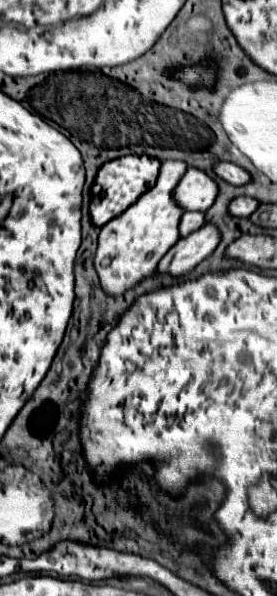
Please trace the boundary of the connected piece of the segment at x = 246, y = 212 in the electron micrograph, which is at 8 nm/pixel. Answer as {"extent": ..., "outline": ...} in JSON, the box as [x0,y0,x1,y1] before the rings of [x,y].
{"extent":[229,196,261,216],"outline":[[[241,196],[241,198],[235,198],[231,204],[229,204],[229,212],[233,216],[251,216],[257,208],[261,206],[259,200],[253,200],[249,196]]]}

